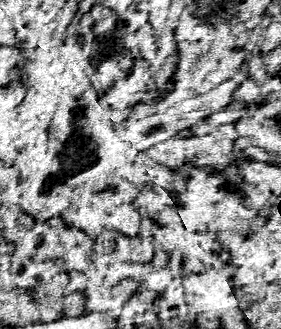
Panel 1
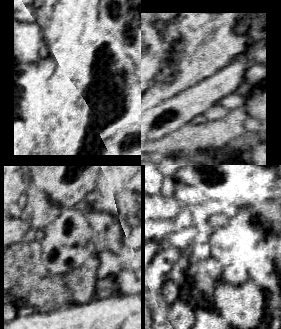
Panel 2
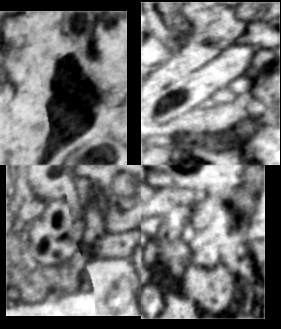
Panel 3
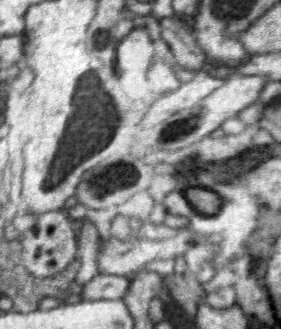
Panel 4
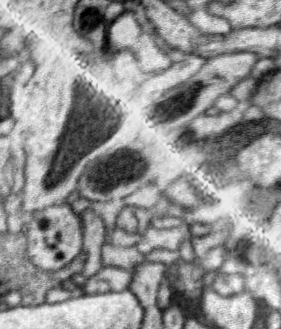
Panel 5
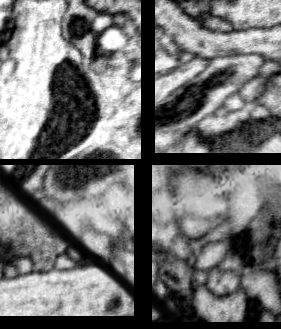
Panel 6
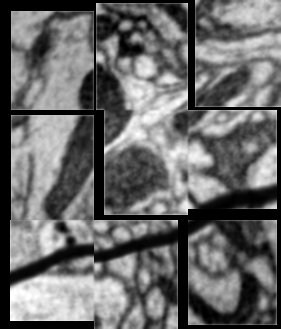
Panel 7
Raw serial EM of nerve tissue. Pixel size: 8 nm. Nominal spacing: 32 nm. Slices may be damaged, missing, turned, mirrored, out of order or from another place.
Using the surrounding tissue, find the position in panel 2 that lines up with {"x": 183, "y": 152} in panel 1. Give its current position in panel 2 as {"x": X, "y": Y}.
{"x": 195, "y": 138}

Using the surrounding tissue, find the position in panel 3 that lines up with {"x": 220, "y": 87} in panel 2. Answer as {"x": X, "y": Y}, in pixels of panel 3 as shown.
{"x": 226, "y": 71}

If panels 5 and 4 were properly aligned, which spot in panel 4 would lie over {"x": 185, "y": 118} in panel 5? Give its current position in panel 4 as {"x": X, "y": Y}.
{"x": 194, "y": 139}

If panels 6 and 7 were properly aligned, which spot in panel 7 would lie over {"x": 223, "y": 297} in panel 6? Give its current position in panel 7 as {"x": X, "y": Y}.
{"x": 217, "y": 276}

